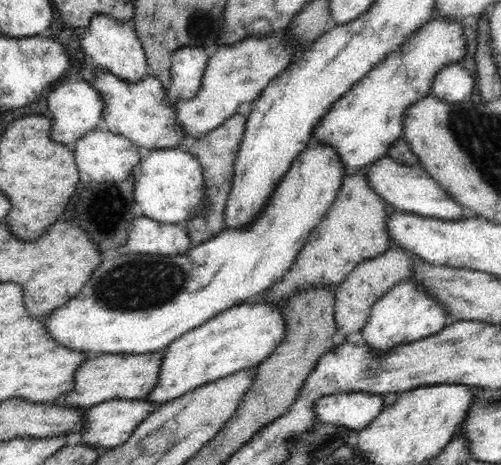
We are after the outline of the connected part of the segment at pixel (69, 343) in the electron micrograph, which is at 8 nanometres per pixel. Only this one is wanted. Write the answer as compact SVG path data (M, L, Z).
M310 138L306 147L295 156L262 215L252 226L242 231L223 229L212 239L200 246L192 246L190 251L182 255L130 253L118 259L104 259L80 295L58 307L46 319L43 327L46 334L50 333L48 338L56 339L68 349L84 351L82 354L88 355L90 359L104 354L140 355L164 351L187 331L200 327L229 307L243 304L252 295L263 293L281 276L286 275L299 249L306 243L307 236L314 231L315 225L337 199L346 174L344 160L336 146L320 138Z

